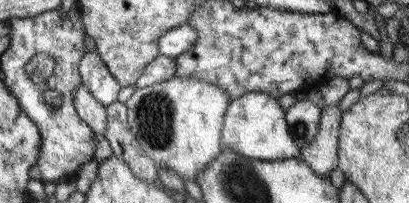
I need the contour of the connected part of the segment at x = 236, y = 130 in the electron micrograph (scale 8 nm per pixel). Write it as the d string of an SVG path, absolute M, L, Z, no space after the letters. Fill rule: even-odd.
M248 92L233 99L229 104L224 122L222 123L223 145L229 150L262 161L276 161L298 158L299 148L288 131L285 111L280 107L279 98L266 92Z

